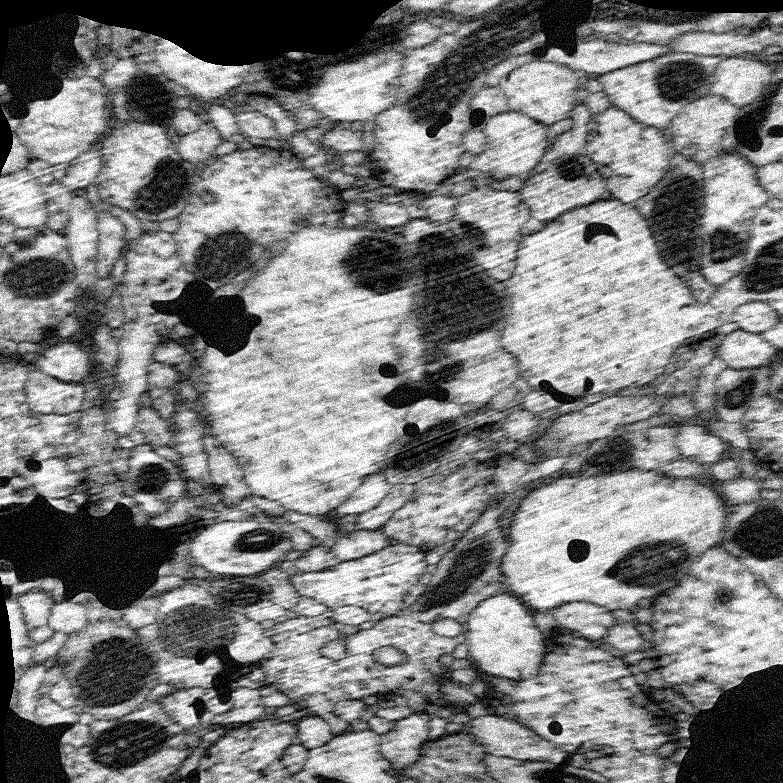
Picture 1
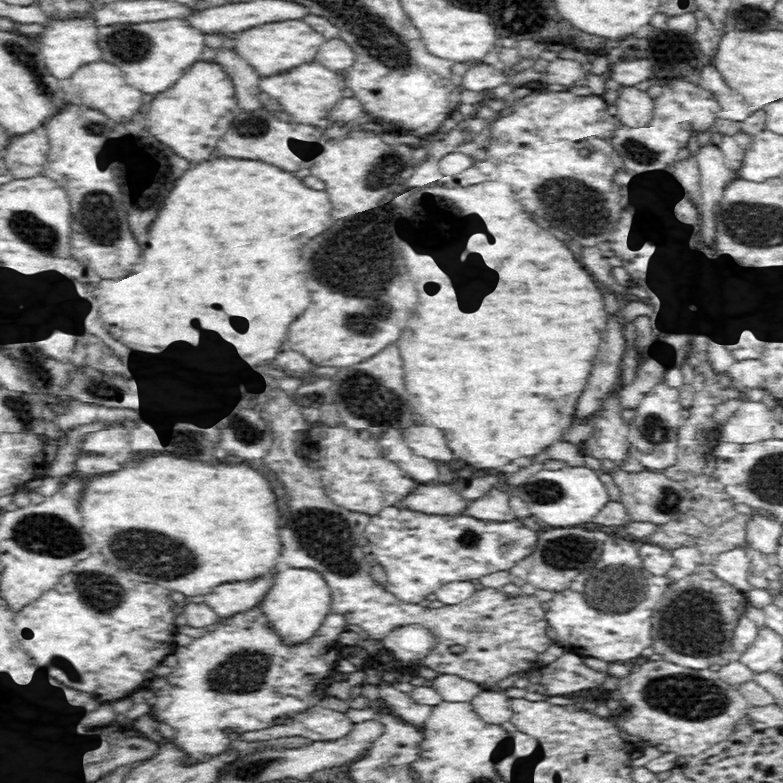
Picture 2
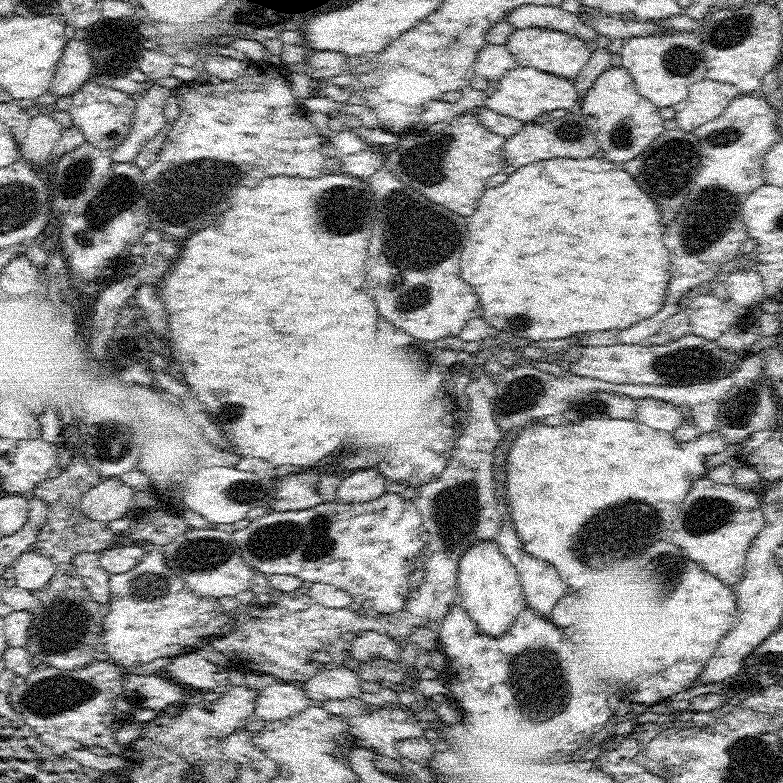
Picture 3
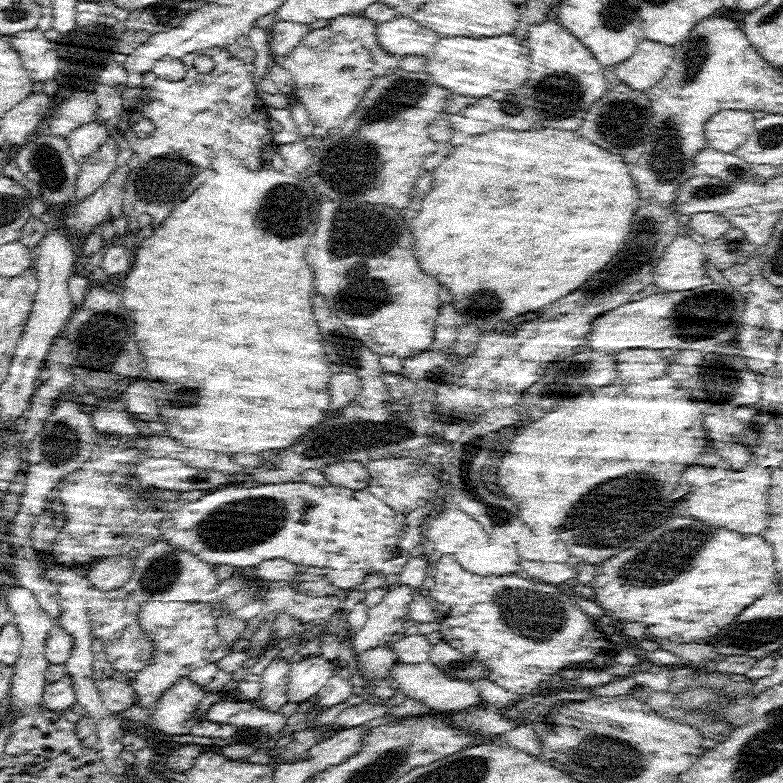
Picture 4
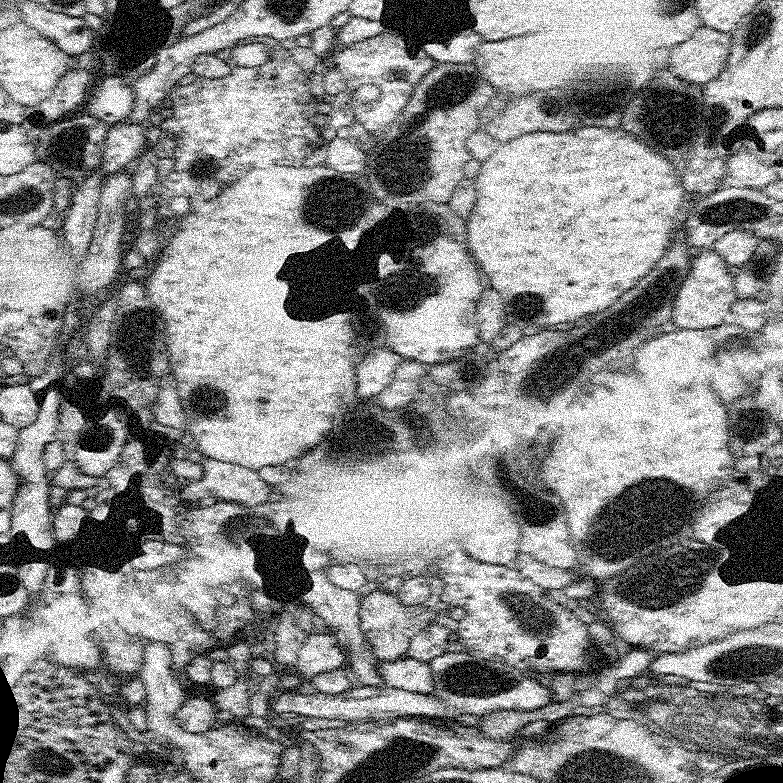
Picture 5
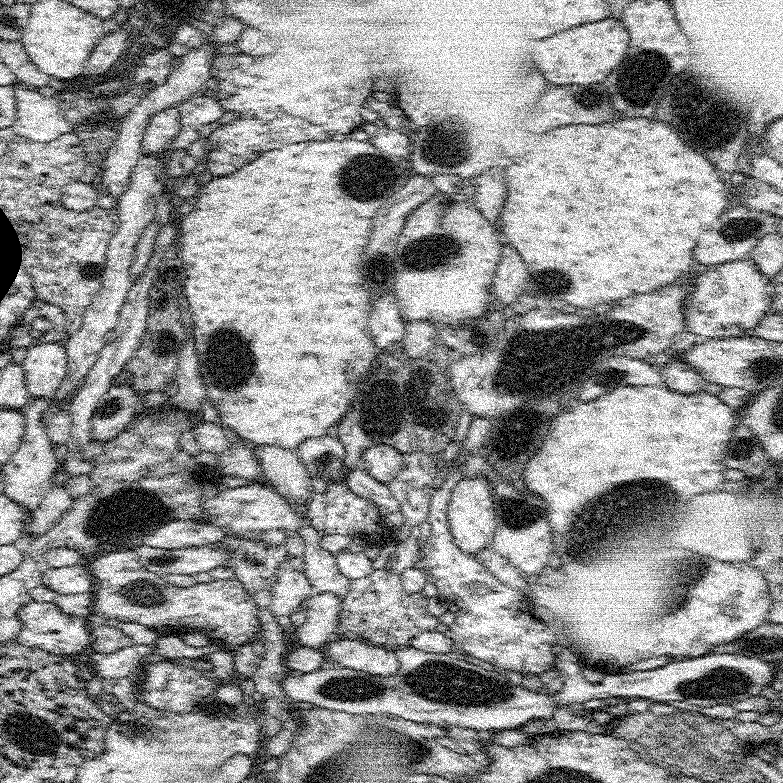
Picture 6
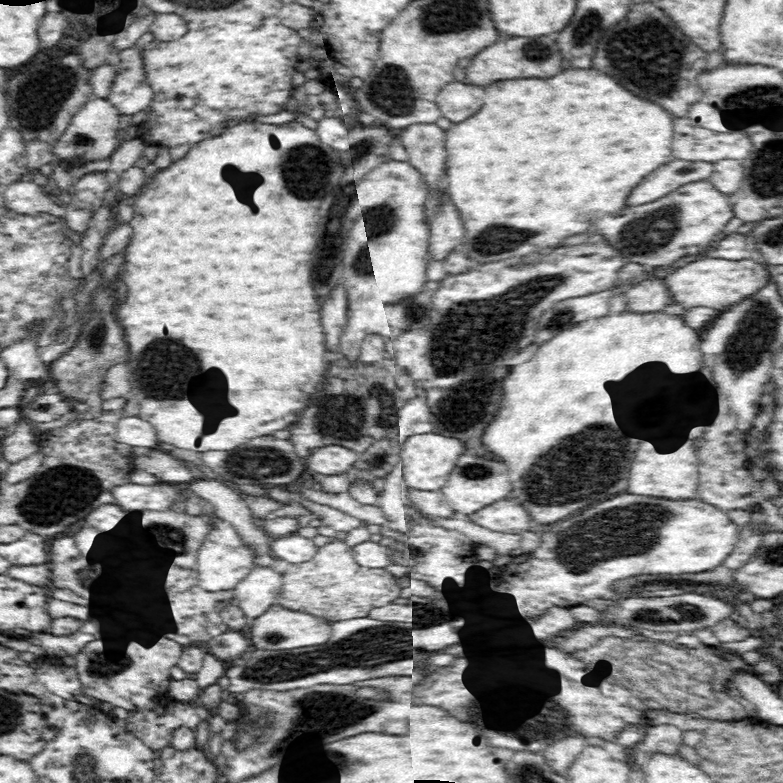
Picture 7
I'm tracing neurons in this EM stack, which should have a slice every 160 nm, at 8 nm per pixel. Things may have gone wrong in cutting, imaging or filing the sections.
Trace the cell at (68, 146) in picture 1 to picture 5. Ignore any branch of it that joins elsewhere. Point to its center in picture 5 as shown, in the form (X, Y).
(27, 65)

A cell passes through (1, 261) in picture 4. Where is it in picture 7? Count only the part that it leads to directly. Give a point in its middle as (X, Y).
(26, 198)

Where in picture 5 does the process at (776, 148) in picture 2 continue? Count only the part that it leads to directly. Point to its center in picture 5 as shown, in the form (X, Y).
(8, 151)

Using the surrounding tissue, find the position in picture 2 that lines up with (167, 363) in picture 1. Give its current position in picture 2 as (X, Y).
(640, 315)

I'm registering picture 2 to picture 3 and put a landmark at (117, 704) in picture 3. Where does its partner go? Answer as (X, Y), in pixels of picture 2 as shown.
(629, 704)

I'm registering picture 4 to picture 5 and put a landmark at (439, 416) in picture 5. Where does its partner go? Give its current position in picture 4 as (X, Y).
(419, 409)

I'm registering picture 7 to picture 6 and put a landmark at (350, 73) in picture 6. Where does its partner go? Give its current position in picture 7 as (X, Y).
(273, 51)

